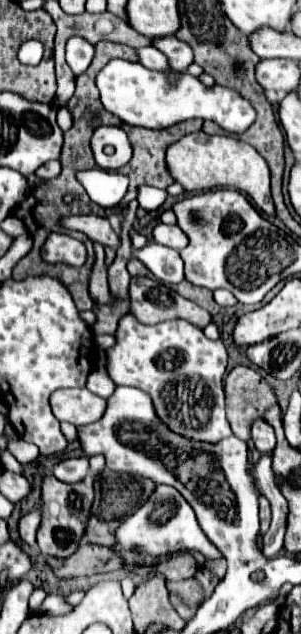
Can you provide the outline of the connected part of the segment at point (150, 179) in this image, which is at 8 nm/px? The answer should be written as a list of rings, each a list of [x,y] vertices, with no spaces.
[[[194,119],[194,123],[178,123],[174,127],[160,129],[160,131],[152,131],[152,129],[144,129],[144,127],[128,127],[126,125],[124,131],[130,137],[134,155],[132,155],[130,163],[118,171],[118,173],[126,175],[130,179],[130,187],[128,187],[128,193],[126,193],[124,201],[122,201],[122,205],[126,205],[132,199],[136,199],[138,197],[138,187],[142,187],[142,185],[152,185],[152,187],[158,187],[158,189],[170,187],[174,183],[174,177],[170,177],[170,171],[166,169],[166,149],[174,141],[180,141],[184,135],[188,135],[192,131],[198,131],[198,129],[202,129],[202,121],[200,119]]]

